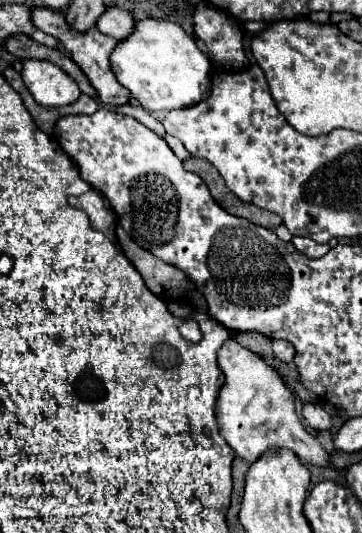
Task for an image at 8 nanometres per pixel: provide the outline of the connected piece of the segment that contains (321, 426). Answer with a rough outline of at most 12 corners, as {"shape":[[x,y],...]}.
{"shape":[[306,404],[302,416],[312,430],[330,430],[332,416],[320,404]]}

